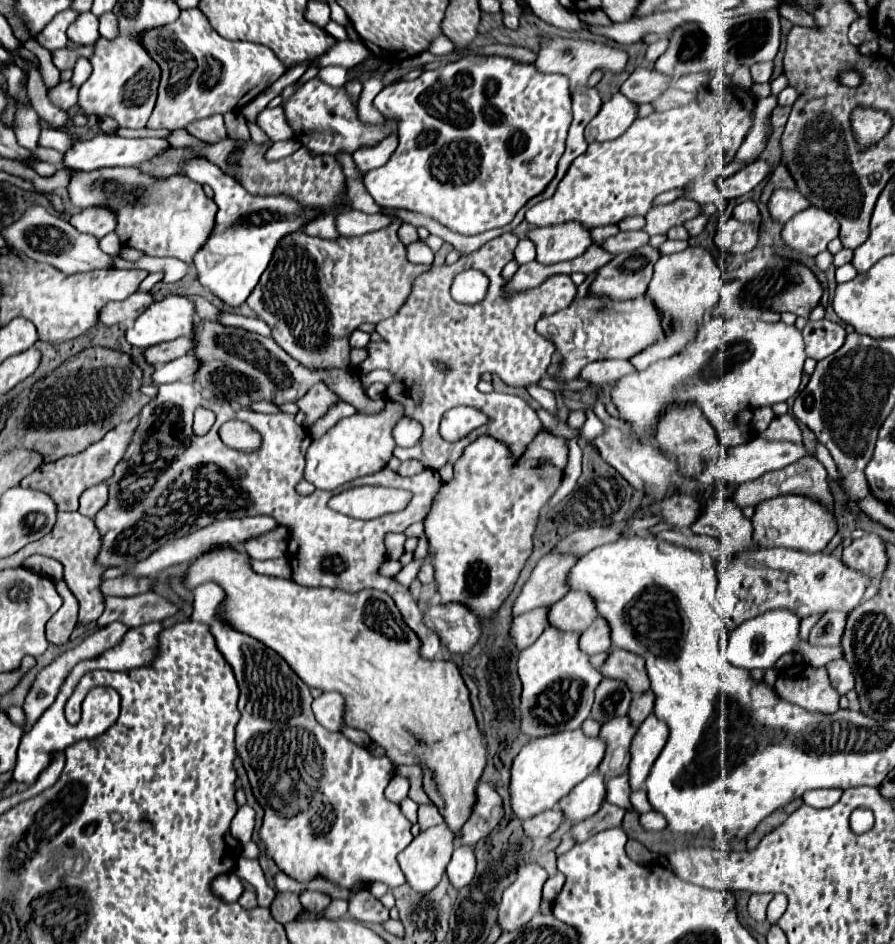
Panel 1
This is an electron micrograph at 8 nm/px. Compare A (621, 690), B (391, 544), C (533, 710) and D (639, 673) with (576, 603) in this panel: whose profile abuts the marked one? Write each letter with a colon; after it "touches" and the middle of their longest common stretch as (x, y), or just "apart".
A: apart
B: apart
C: touches (564, 629)
D: apart

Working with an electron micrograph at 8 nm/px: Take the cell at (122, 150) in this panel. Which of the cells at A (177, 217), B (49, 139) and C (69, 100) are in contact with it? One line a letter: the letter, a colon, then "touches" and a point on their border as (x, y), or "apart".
A: touches (105, 167)
B: touches (70, 145)
C: apart

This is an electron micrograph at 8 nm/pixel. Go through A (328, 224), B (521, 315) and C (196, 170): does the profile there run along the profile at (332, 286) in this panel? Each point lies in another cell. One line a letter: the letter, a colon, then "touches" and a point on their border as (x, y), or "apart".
A: touches (319, 237)
B: touches (412, 287)
C: touches (270, 261)

